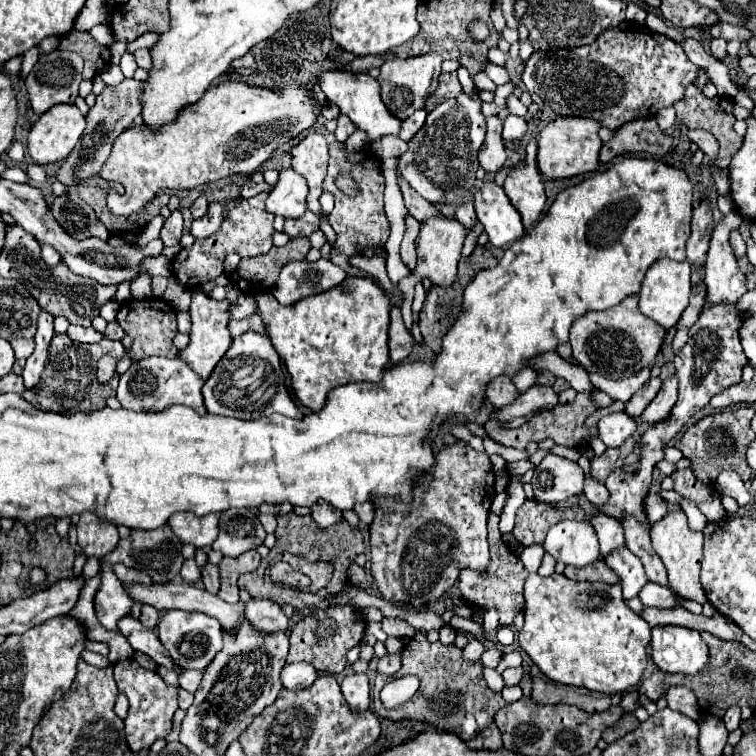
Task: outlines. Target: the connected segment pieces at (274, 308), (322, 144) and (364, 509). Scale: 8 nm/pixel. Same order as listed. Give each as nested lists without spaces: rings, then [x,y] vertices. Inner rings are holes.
[[[348,275],[340,285],[300,299],[294,305],[280,305],[272,293],[256,295],[258,315],[266,323],[268,337],[278,351],[280,359],[286,363],[286,369],[292,377],[292,387],[298,401],[312,409],[320,411],[326,405],[328,393],[338,385],[348,383],[378,383],[384,375],[384,369],[390,365],[388,357],[388,325],[390,325],[390,299],[370,277]]]
[[[310,133],[304,141],[300,141],[292,149],[292,163],[290,167],[300,173],[308,183],[308,197],[306,205],[310,211],[320,215],[320,195],[322,195],[322,181],[326,177],[328,167],[328,143],[322,133]]]
[[[358,503],[358,509],[354,509],[354,511],[362,523],[366,523],[366,525],[372,523],[372,519],[374,519],[374,505],[372,503]]]

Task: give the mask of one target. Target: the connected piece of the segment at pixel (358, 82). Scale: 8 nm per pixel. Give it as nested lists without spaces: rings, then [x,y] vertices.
[[[318,71],[316,73],[320,81],[320,89],[324,91],[326,99],[340,107],[340,111],[350,117],[352,123],[356,123],[358,129],[368,133],[368,141],[376,141],[384,135],[398,135],[400,131],[400,119],[390,115],[386,105],[380,99],[380,85],[374,77],[368,73],[352,73],[352,71]]]

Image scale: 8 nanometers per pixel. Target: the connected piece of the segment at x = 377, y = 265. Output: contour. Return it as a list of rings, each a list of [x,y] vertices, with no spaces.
[[[354,255],[350,257],[350,265],[356,265],[358,269],[362,269],[366,275],[372,275],[380,287],[388,293],[391,298],[391,304],[397,305],[400,301],[400,292],[394,288],[390,279],[388,279],[388,273],[386,273],[386,259],[384,257],[374,257],[374,259],[366,259],[362,255]]]

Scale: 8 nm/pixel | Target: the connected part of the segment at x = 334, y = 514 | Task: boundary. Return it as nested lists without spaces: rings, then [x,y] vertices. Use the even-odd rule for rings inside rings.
[[[322,501],[314,503],[310,507],[310,515],[320,527],[330,527],[332,523],[338,523],[342,519],[342,511],[338,511],[336,507],[330,507],[330,503],[322,503]]]

